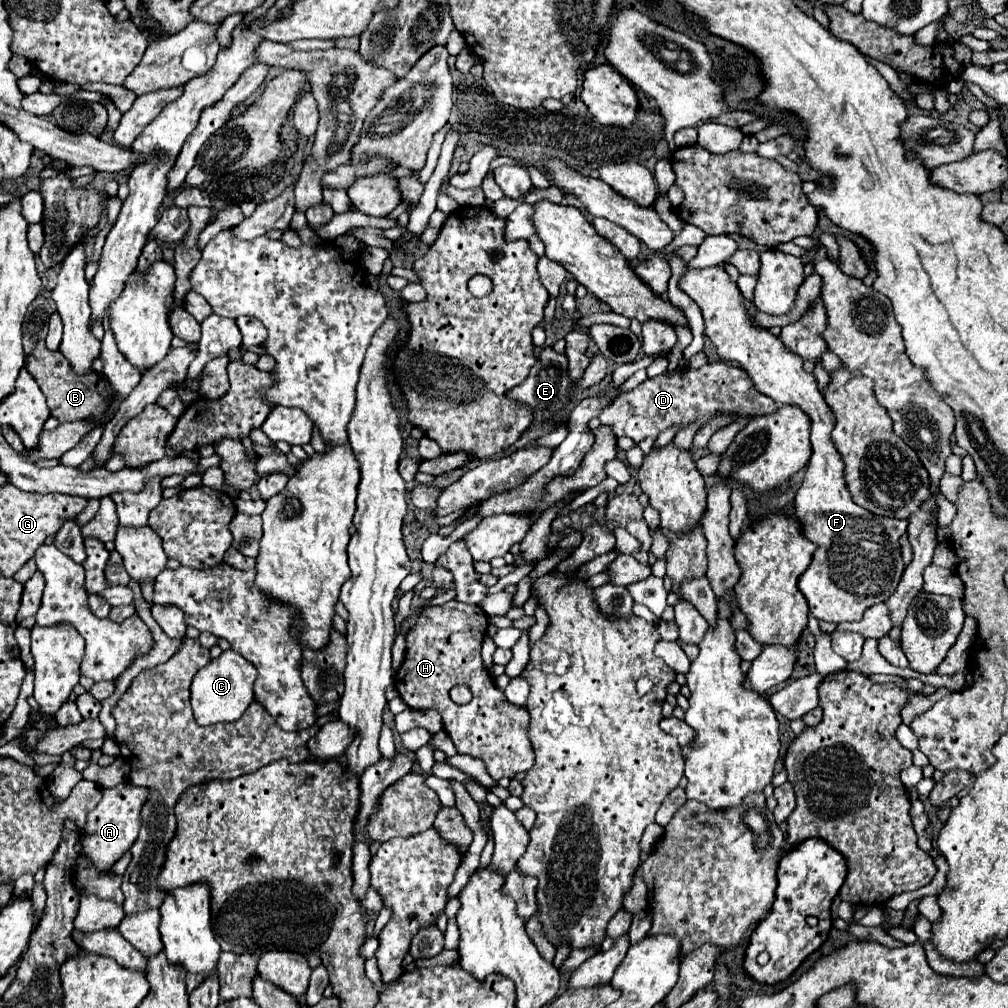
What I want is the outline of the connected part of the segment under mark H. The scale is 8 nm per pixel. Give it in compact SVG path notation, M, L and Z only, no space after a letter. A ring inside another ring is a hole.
M450 600L442 606L434 606L434 608L424 610L420 614L420 618L416 620L414 628L408 630L406 658L394 676L394 686L396 686L398 694L402 696L402 700L410 708L440 712L444 730L452 738L458 754L468 754L472 758L480 758L486 764L486 770L492 776L492 780L500 780L504 776L514 778L518 772L528 772L534 764L534 750L532 750L530 740L528 740L530 716L528 716L526 708L520 708L520 706L506 702L504 692L500 692L492 684L492 676L482 666L480 646L482 646L482 638L486 634L486 628L488 628L488 616L480 606L468 606L468 604ZM456 684L464 684L472 690L472 700L464 706L454 704L448 696L448 692Z

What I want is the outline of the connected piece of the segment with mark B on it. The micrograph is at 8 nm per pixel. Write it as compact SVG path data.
M40 340L36 344L36 348L32 350L32 354L26 356L26 370L28 374L38 382L40 390L44 392L46 400L48 400L48 408L52 410L52 416L58 420L58 422L72 422L72 420L84 420L84 418L96 418L104 412L104 406L106 406L106 386L108 386L108 380L104 384L104 376L98 374L98 372L90 372L90 374L84 374L84 376L76 376L70 368L70 362L62 356L62 352L50 352L46 347L45 341Z

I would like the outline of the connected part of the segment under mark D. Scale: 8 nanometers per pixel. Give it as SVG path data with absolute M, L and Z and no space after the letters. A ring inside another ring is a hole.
M714 362L696 370L678 370L672 376L662 374L644 380L640 386L620 394L608 408L604 408L600 412L600 420L602 424L610 424L616 436L628 436L634 442L640 442L646 436L656 438L662 430L674 424L686 428L696 418L702 418L702 424L706 424L712 416L718 414L734 414L740 418L750 414L762 416L774 410L774 402L770 406L770 400L752 388L752 380L742 368L734 368L726 362Z

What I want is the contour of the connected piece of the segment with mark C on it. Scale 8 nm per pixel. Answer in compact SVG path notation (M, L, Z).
M226 650L220 658L208 662L192 680L192 712L200 726L238 720L254 700L252 684L256 680L256 668L244 660L238 652Z

